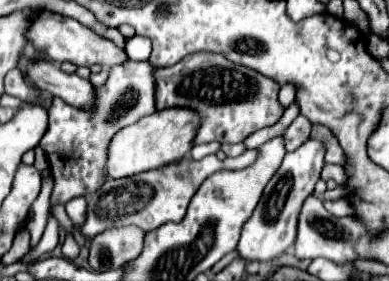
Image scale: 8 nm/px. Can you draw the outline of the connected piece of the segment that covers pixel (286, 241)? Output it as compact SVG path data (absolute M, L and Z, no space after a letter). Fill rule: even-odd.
M313 139L305 141L299 149L285 155L281 167L277 169L273 179L267 183L259 205L255 207L253 215L245 221L245 225L241 229L241 237L235 247L235 251L241 259L245 259L247 263L273 261L273 259L281 257L295 243L301 201L305 201L305 197L309 193L313 193L313 187L319 181L321 169L325 165L323 155L325 155L323 145Z

